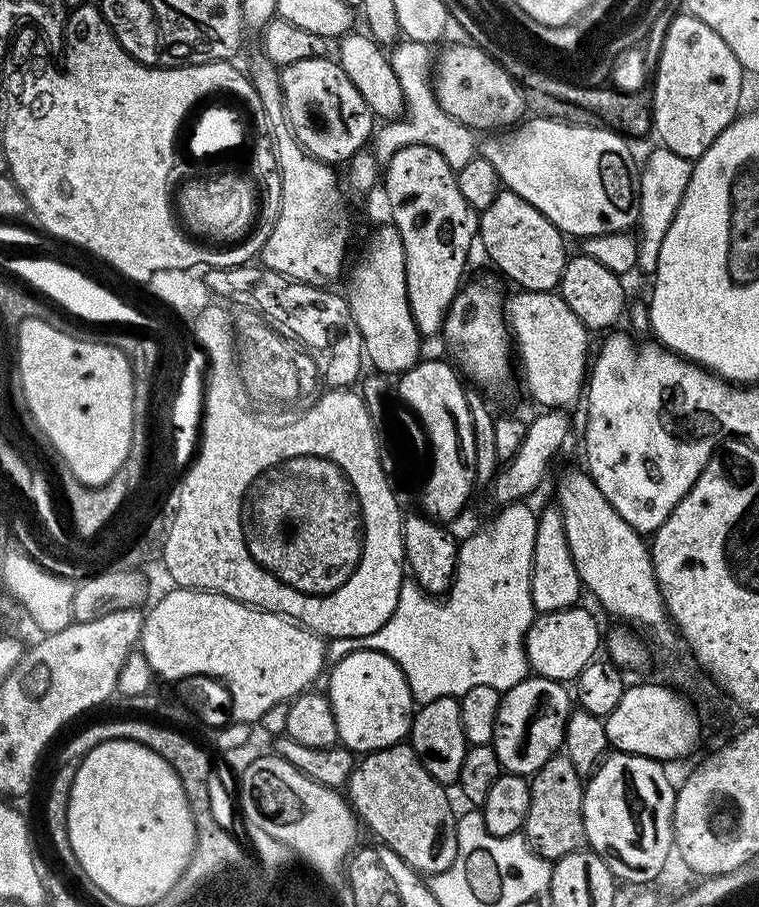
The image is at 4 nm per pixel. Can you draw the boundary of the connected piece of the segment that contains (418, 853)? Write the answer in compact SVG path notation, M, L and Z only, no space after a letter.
M401 742L367 753L349 774L346 785L346 799L363 825L372 830L381 845L394 850L403 860L421 874L444 872L454 862L458 854L456 837L457 813L452 813L452 804L448 801L449 789L438 783L422 766L418 754L407 743Z

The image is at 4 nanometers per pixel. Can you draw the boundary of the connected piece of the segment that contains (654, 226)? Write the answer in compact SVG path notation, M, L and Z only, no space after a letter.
M656 146L648 160L640 170L637 183L637 200L639 206L638 233L636 247L636 267L637 273L655 275L658 264L658 254L661 253L662 239L670 228L677 213L678 206L681 205L682 196L686 186L689 185L690 174L692 173L691 161L682 158L681 155L674 154L668 148Z

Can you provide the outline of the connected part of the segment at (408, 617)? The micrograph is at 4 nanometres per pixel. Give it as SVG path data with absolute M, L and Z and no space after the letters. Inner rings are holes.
M524 502L503 505L492 524L486 525L481 532L474 533L468 541L460 544L456 578L443 598L429 596L415 582L405 582L398 594L398 606L386 626L369 632L366 638L328 640L327 659L335 662L363 648L387 652L407 676L412 699L417 705L429 704L434 702L434 698L443 696L459 698L466 694L466 690L474 690L474 686L494 686L503 694L518 686L518 682L528 679L530 669L524 639L537 615L530 598L530 578L538 517L528 506Z

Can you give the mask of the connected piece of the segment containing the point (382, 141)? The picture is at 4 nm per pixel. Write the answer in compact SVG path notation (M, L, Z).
M407 38L401 39L391 47L392 69L402 89L404 110L403 118L381 123L370 138L370 150L381 166L387 165L398 150L408 145L424 145L438 150L453 171L462 169L476 155L473 129L450 118L437 102L432 83L434 64L434 52L432 51L429 45Z

